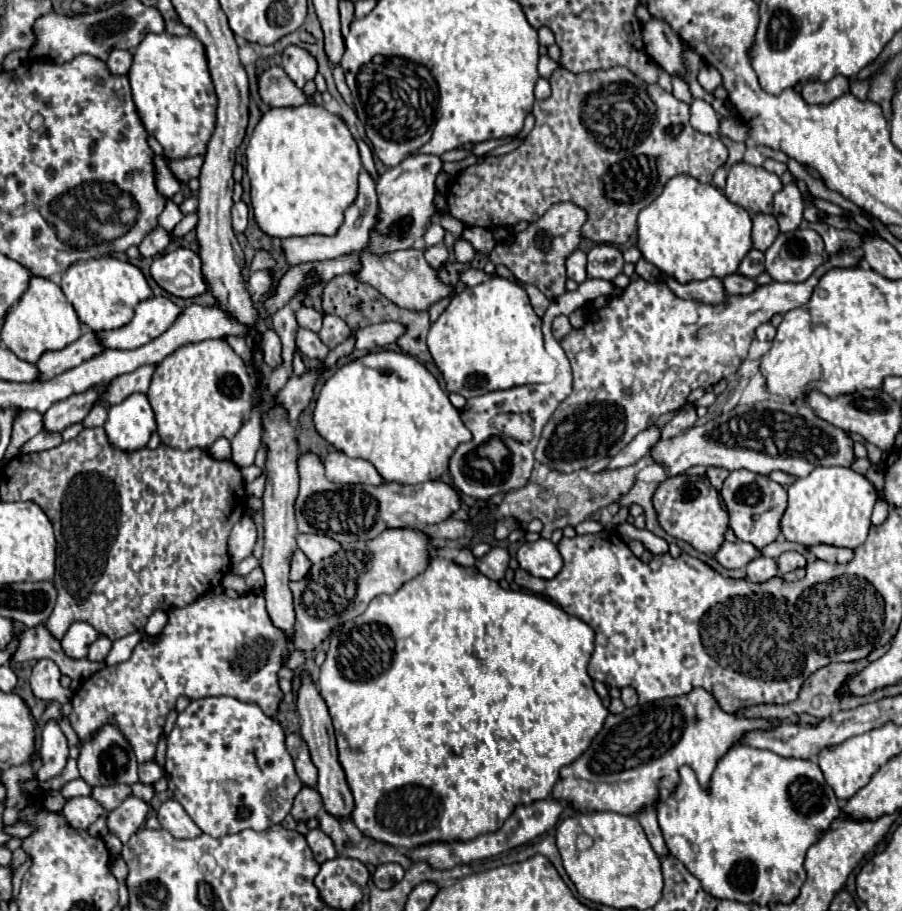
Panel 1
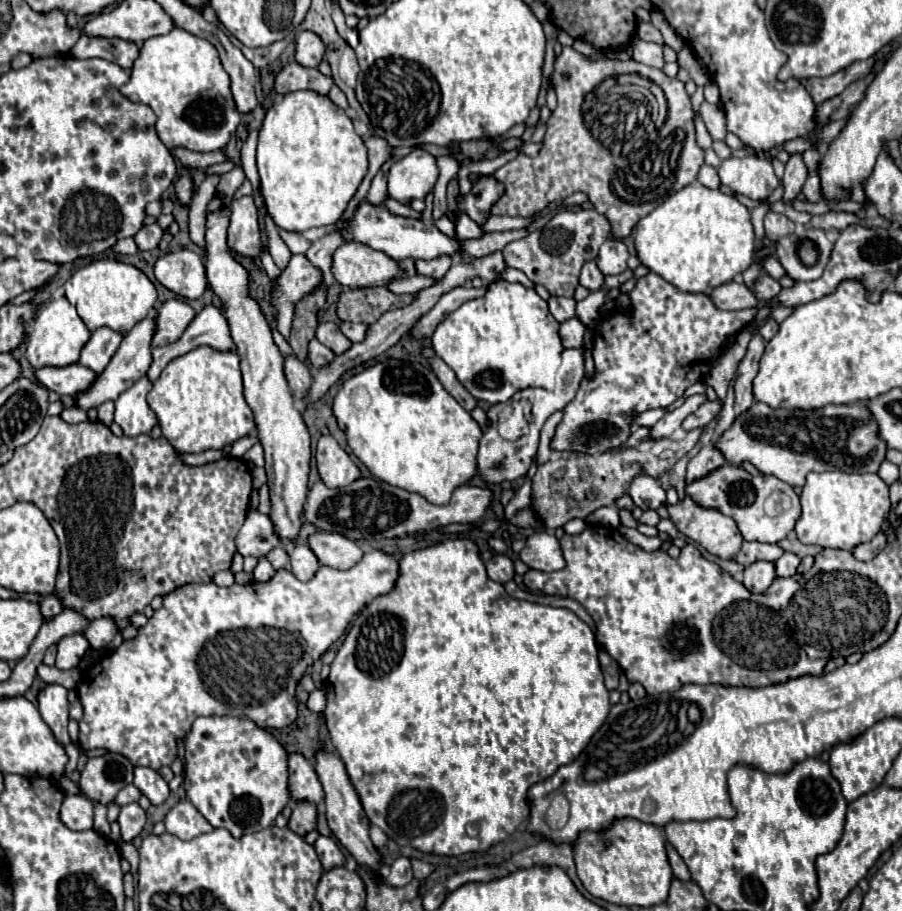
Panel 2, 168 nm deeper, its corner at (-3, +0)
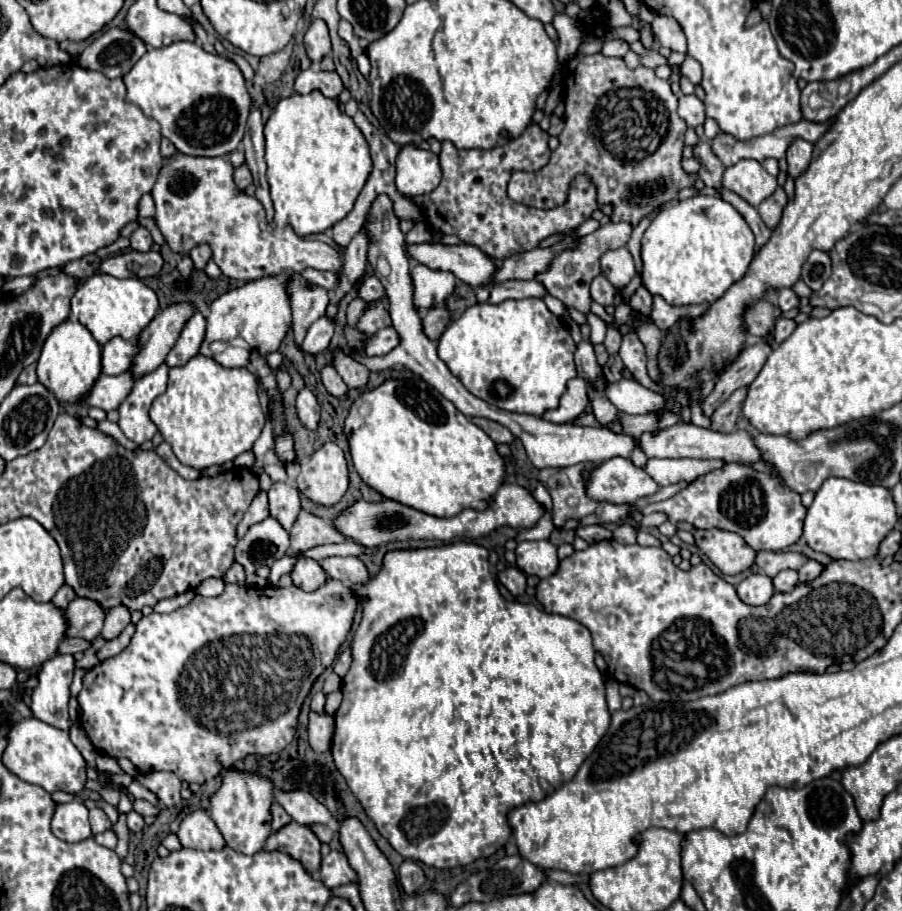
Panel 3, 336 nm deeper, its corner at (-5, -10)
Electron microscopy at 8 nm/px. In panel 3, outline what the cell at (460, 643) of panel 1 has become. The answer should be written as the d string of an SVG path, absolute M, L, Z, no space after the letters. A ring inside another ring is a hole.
M453 542L441 548L387 552L383 558L383 570L377 574L377 578L357 588L355 594L365 596L365 600L361 602L363 618L353 634L351 644L353 662L341 684L343 702L335 712L331 752L337 770L347 780L347 786L361 802L367 816L375 822L379 834L403 858L417 860L433 868L457 868L471 864L477 858L495 854L513 834L507 822L507 812L525 802L543 800L563 782L571 780L609 728L611 716L605 700L605 682L595 666L595 648L589 630L571 618L541 612L533 604L507 602L501 596L493 574L489 572L489 552L471 542Z

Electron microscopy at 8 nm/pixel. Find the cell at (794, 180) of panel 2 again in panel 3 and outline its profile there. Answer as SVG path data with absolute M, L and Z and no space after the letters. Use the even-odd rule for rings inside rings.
M795 140L795 144L787 150L787 164L789 164L791 178L801 176L801 172L805 172L805 168L809 168L811 152L813 152L813 144L809 144L805 140Z

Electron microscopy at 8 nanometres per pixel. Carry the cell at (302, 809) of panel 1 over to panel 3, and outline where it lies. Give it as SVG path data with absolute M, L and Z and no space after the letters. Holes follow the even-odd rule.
M291 822L283 826L277 834L271 834L265 844L265 850L279 850L293 856L309 872L315 872L319 868L319 862L321 862L319 848L321 848L321 842L313 834L313 830L297 822Z

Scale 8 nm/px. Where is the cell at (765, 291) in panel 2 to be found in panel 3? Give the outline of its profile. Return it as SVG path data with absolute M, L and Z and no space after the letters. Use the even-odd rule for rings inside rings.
M779 288L777 290L777 306L781 312L789 312L799 304L797 294L791 288Z

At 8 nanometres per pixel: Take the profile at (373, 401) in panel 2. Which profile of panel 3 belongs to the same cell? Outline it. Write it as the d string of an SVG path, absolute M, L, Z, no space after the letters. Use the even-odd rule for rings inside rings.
M385 380L381 386L363 392L349 408L345 434L351 446L353 466L371 488L385 498L431 516L451 518L463 508L483 510L505 478L503 460L495 450L495 442L461 414L453 402L441 396L435 388L429 388L423 380Z

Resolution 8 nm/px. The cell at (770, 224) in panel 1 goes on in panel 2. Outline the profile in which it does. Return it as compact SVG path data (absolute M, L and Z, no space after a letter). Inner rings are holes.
M771 210L765 214L765 234L767 234L769 238L779 240L781 236L793 234L793 230L795 230L795 224L793 224L787 216L775 214L775 212L771 212Z

